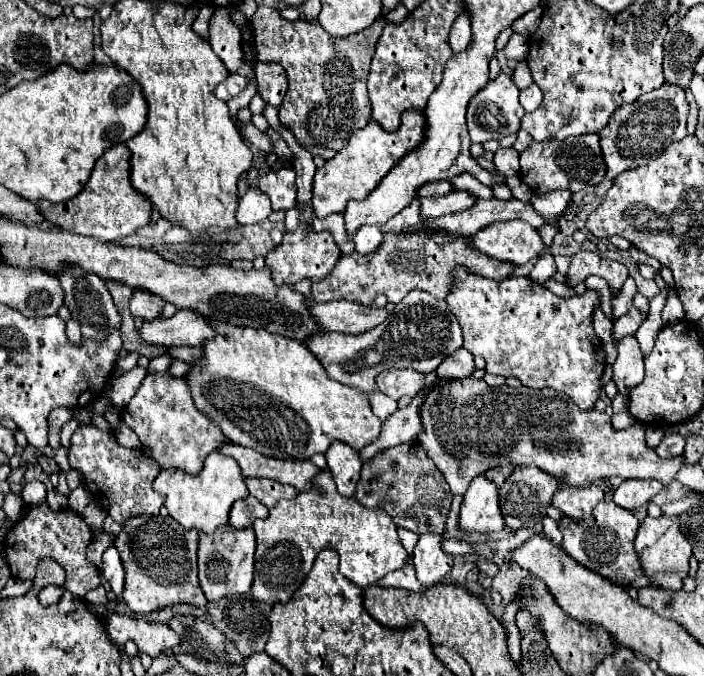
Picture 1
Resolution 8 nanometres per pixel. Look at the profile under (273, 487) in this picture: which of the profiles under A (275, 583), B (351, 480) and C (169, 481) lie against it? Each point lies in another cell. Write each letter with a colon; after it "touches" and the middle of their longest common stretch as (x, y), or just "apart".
A: touches (283, 498)
B: apart
C: touches (246, 486)

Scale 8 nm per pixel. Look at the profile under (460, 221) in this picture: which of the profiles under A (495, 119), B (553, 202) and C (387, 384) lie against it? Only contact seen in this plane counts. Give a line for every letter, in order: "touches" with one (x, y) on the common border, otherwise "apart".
A: apart
B: touches (539, 212)
C: apart

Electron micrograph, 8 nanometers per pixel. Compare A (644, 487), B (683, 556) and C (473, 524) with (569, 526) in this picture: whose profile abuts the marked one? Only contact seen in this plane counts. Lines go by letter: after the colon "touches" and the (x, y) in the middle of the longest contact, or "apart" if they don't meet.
A: touches (621, 506)
B: touches (635, 550)
C: apart

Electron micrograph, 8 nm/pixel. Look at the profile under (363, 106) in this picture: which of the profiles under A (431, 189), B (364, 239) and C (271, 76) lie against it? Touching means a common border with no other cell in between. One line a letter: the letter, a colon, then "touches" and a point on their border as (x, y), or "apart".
A: apart
B: apart
C: touches (286, 76)

